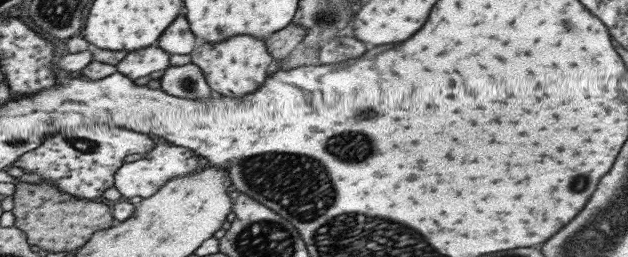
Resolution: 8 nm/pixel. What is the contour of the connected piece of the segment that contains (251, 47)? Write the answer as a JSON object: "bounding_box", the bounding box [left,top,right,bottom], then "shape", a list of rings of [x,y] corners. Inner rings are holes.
{"bounding_box":[191,34,275,98],"shape":[[[249,34],[233,36],[219,43],[206,42],[192,52],[191,56],[193,62],[204,71],[215,95],[234,98],[244,98],[247,94],[252,94],[263,87],[268,78],[268,68],[275,59],[265,39]]]}

